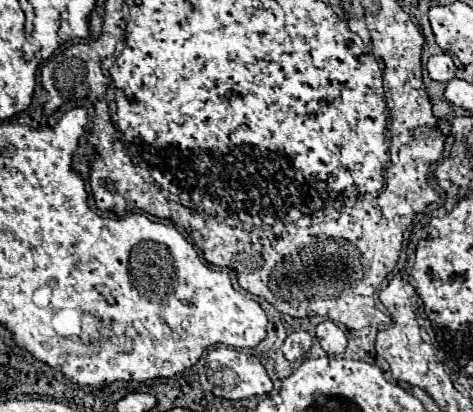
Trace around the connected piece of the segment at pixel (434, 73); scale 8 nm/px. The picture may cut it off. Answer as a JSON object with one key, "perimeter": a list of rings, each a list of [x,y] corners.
{"perimeter":[[[447,53],[431,55],[427,61],[427,71],[433,81],[451,81],[455,77],[453,59]]]}

